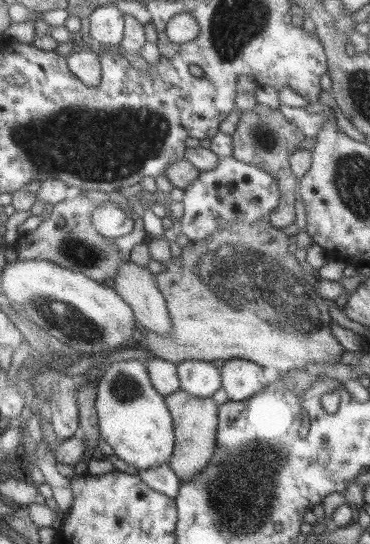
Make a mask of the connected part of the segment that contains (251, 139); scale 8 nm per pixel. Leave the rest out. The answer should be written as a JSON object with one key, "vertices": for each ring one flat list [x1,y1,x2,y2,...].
{"vertices":[[256,102,252,108,240,111,239,119,231,135,233,158,244,164,257,166,277,180,281,197,267,219,272,226,278,228,284,228,295,221,294,201,297,178,291,173,288,160,297,150,298,142,304,138,302,131,294,123,287,121,278,109,272,110,262,102]]}

